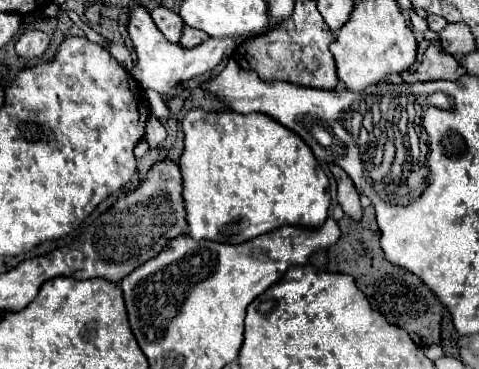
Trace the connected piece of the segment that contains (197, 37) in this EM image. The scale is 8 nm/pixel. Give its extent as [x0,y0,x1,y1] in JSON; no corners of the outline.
[179,26,209,48]

